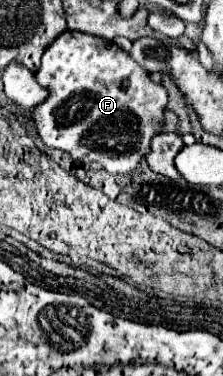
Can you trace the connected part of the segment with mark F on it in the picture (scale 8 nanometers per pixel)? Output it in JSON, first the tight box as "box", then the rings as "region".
{"box":[32,30,168,174],"region":[[[66,30],[64,34],[60,34],[44,52],[42,56],[42,66],[40,70],[36,72],[36,80],[38,84],[46,86],[48,88],[48,98],[36,108],[32,110],[32,118],[34,118],[34,124],[36,124],[36,130],[42,138],[42,142],[46,146],[52,146],[52,148],[60,148],[64,152],[70,152],[74,160],[78,162],[84,162],[84,164],[90,164],[90,162],[100,162],[100,166],[110,172],[110,174],[132,174],[136,170],[136,166],[140,164],[140,160],[148,154],[150,150],[150,140],[160,132],[160,126],[162,126],[162,112],[164,112],[164,106],[168,102],[168,94],[166,90],[160,86],[160,84],[154,84],[148,76],[148,72],[136,72],[136,62],[130,58],[130,54],[126,54],[124,50],[120,50],[114,42],[106,42],[104,38],[94,38],[92,34],[82,34],[82,32],[70,32]]]}

